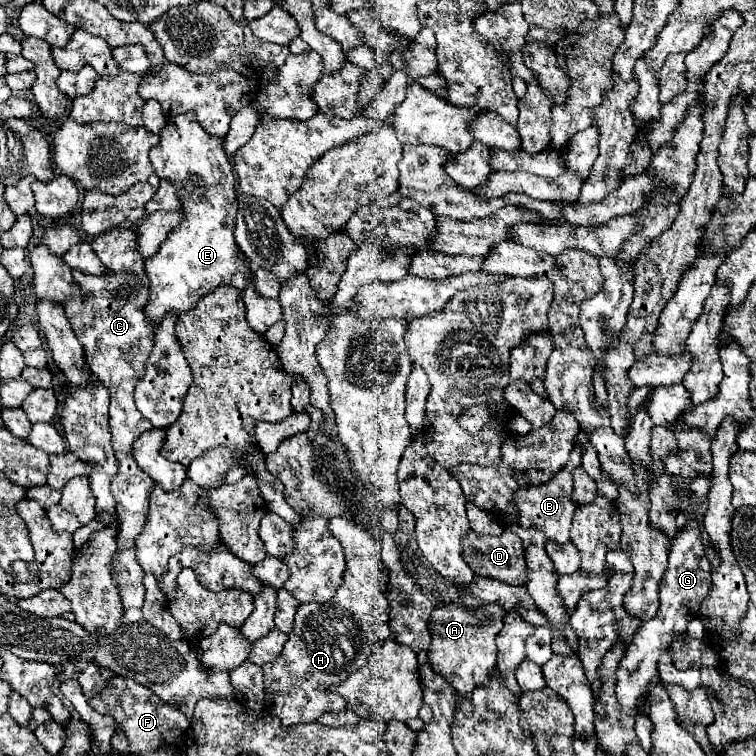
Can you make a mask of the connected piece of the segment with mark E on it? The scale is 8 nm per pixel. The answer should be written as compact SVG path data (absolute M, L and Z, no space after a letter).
M193 114L169 118L159 138L161 142L151 148L149 160L159 178L167 178L175 184L185 218L181 226L167 236L157 254L145 260L151 294L145 310L149 318L157 322L171 310L193 310L199 298L219 286L235 286L241 290L247 286L249 278L247 262L235 256L237 244L233 240L233 226L237 214L237 186L233 166L223 150L223 140L209 136Z

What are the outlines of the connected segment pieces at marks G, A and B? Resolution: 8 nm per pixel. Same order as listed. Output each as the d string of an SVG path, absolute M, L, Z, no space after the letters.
M691 524L689 528L681 530L675 540L671 542L669 550L669 566L661 580L661 606L655 618L641 624L641 628L635 634L635 640L629 644L619 668L617 668L617 702L623 712L633 714L637 708L637 698L649 694L649 686L661 686L659 672L657 672L657 660L659 656L669 648L671 642L678 638L685 638L687 624L697 616L699 604L707 594L711 592L711 566L703 552L703 540L701 540L699 524Z
M461 600L457 604L449 604L441 610L433 610L431 614L431 630L433 630L433 642L431 642L431 666L443 674L461 696L469 696L469 692L479 686L487 684L489 670L495 668L495 636L499 634L503 626L503 614L505 610L495 604L485 604L485 610L477 610L471 614L469 610L463 610Z
M579 432L577 440L575 440L575 448L569 456L569 462L563 470L559 470L549 482L541 484L541 486L533 486L533 488L525 488L525 490L517 490L515 492L515 506L519 510L521 516L521 524L529 524L535 522L539 528L543 528L547 540L555 540L559 544L569 540L569 530L571 530L571 518L575 512L575 502L573 502L573 470L577 466L581 466L581 456L583 456L583 448L589 444L587 434Z

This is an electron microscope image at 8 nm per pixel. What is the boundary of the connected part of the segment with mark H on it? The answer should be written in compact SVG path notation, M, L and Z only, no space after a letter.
M339 516L329 520L333 536L341 542L347 570L337 594L325 604L301 604L295 614L295 624L283 654L277 662L265 664L265 708L279 716L283 726L315 722L327 710L337 712L347 708L347 702L337 694L327 694L319 686L345 682L349 674L359 670L367 658L391 636L387 626L387 570L381 560L381 548L353 520Z

